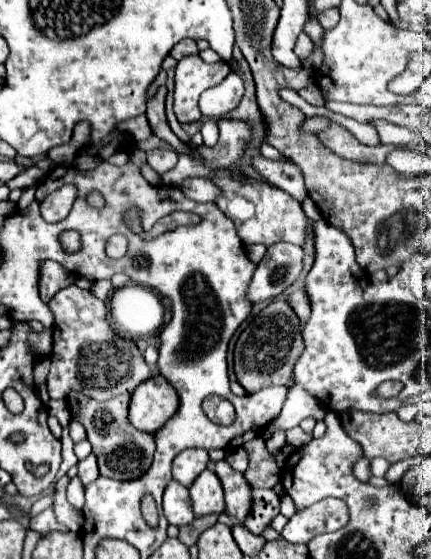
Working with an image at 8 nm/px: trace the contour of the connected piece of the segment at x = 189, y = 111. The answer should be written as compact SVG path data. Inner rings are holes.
M190 55L176 65L176 87L174 87L174 113L178 121L194 123L200 121L198 99L202 91L218 85L230 75L230 65L226 61L206 63L200 55Z

